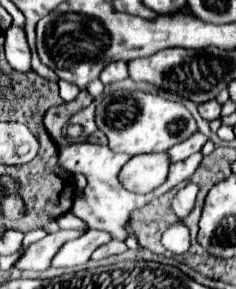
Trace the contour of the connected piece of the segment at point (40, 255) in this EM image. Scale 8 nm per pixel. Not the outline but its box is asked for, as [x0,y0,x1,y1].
[16,230,86,270]

